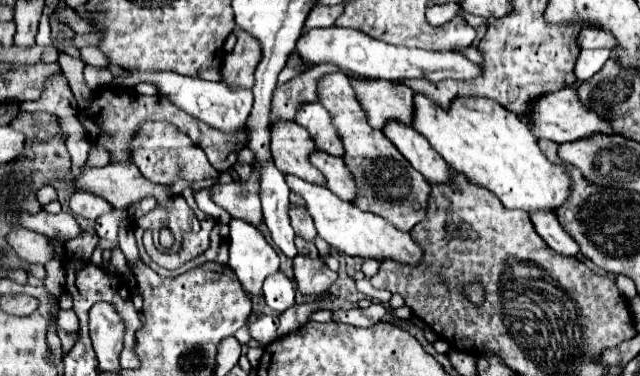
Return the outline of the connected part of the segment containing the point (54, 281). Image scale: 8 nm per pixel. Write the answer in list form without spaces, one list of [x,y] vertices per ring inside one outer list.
[[[56,258],[46,262],[46,288],[56,298],[64,290],[64,268],[62,268],[62,262]]]

